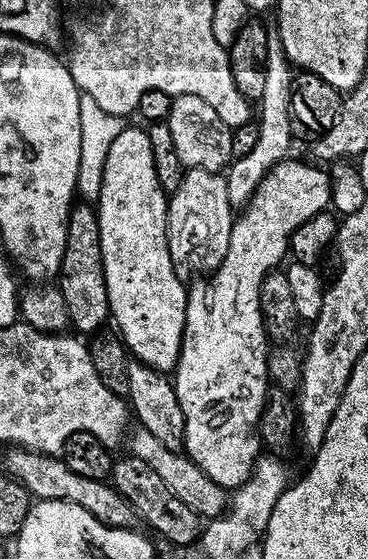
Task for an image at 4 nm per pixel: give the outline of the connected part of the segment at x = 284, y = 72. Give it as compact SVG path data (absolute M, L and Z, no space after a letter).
M268 29L269 56L265 64L265 92L257 99L257 122L259 131L255 134L255 143L247 150L244 158L236 157L225 171L227 187L229 188L229 204L232 208L242 208L253 196L253 192L261 184L261 180L278 162L284 161L291 150L293 135L291 132L291 117L289 116L289 100L291 99L291 84L293 67L285 56L285 48L281 44L278 29Z

